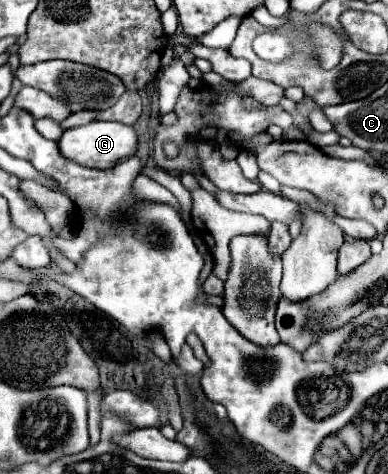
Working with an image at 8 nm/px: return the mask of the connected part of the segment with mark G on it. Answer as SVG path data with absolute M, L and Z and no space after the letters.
M92 121L82 127L66 129L62 133L62 137L58 139L58 149L66 159L70 159L82 167L110 169L120 159L136 153L136 133L130 125L122 125L122 123L114 123L114 121L112 123L110 121Z

